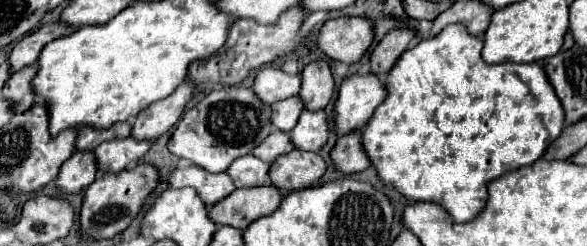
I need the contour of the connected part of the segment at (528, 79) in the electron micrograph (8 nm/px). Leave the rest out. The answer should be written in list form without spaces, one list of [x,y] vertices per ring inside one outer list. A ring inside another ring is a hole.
[[[449,25],[437,37],[419,41],[413,49],[407,49],[397,59],[397,63],[393,65],[393,69],[389,71],[389,75],[385,79],[385,89],[387,89],[385,101],[375,109],[371,121],[367,123],[367,127],[361,133],[363,151],[371,159],[371,165],[377,169],[377,175],[385,185],[391,185],[395,191],[399,191],[409,201],[433,201],[433,203],[441,205],[449,213],[451,221],[455,221],[455,223],[467,223],[483,211],[483,207],[487,203],[487,183],[489,181],[493,181],[499,175],[513,171],[517,167],[535,163],[545,153],[549,143],[559,137],[561,127],[563,127],[563,119],[565,119],[565,113],[561,113],[561,103],[557,101],[557,95],[553,93],[553,87],[545,77],[545,71],[541,69],[539,63],[527,63],[527,65],[497,63],[497,65],[489,65],[481,59],[481,49],[483,49],[483,41],[469,35],[461,25]]]

